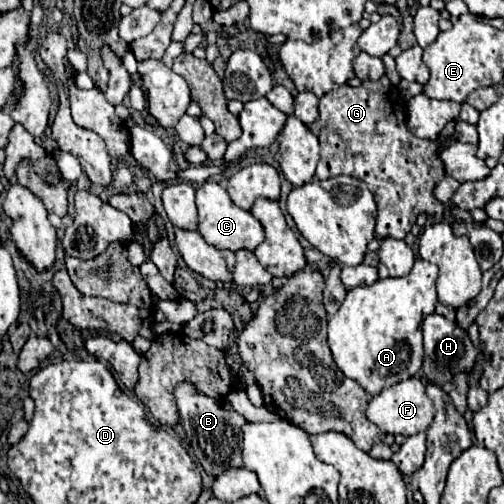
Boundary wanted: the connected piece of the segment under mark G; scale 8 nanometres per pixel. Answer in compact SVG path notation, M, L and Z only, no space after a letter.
M385 75L377 81L361 83L359 87L341 85L335 91L325 93L319 99L319 119L309 129L317 135L319 145L321 145L321 161L319 161L317 173L315 173L317 179L351 175L355 179L365 181L369 191L375 195L375 199L377 199L377 227L375 227L377 239L385 239L385 237L403 239L411 231L419 213L435 215L435 213L443 211L443 203L433 197L433 189L445 177L445 167L439 159L439 153L447 145L455 143L455 137L453 135L447 137L441 147L437 147L435 141L415 137L407 129L405 101Z

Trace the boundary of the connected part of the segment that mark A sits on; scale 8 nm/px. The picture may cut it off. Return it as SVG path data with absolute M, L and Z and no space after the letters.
M415 259L415 265L407 277L379 279L373 285L361 285L351 289L339 311L333 315L333 319L329 319L329 347L335 365L341 369L345 377L357 381L369 395L377 395L385 387L391 387L419 373L423 363L421 321L435 311L437 305L435 279L437 279L437 267L431 265L429 261Z

